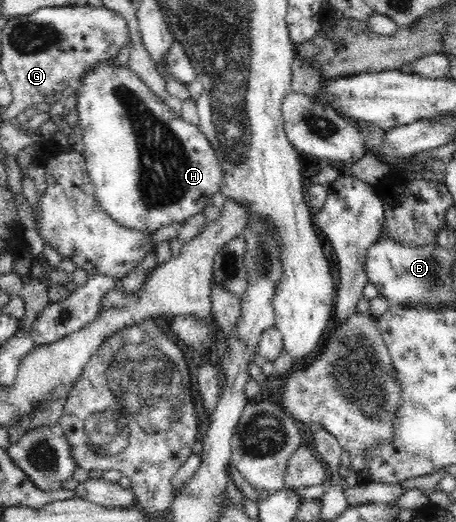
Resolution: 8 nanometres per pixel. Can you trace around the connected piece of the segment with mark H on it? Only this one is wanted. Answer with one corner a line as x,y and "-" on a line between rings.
110,59
95,66
90,72
87,72
80,81
80,88
76,92
78,96
78,123
80,126
85,150
83,151
86,158
88,173
92,184
94,184
94,192
96,201
112,221
118,222
124,228
131,230
140,230
149,234
156,234
162,226
168,226
172,223
184,223
191,216
198,214
206,205
210,204
212,194
221,190
220,185
224,174
222,173
222,164
218,163
218,156
214,153
214,148
208,143
206,135
200,131
200,126
189,125
180,117
174,115
174,111
160,99
138,75
133,74
128,64
117,66
114,59

